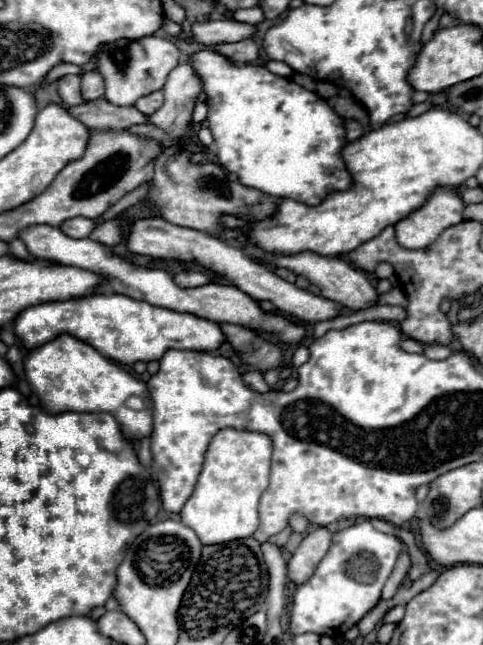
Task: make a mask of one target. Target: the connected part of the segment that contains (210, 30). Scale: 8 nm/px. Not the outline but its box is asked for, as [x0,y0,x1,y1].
[193,19,257,45]

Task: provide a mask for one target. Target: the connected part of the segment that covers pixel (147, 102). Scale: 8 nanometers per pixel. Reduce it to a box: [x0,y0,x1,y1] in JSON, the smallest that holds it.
[135,91,163,115]

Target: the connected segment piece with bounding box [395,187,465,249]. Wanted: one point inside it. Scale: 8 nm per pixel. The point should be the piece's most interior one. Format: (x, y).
(444, 208)

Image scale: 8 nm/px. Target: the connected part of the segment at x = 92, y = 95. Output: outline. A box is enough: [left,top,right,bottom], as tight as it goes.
[81,71,103,101]

